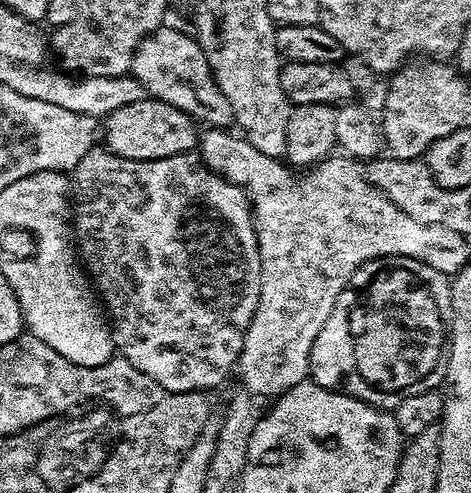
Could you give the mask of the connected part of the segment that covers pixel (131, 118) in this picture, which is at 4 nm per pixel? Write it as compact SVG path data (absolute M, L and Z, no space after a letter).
M145 99L126 103L126 107L118 107L102 121L102 137L104 133L103 148L109 153L118 155L122 159L135 161L153 161L191 154L196 149L197 122L188 114L165 101Z

